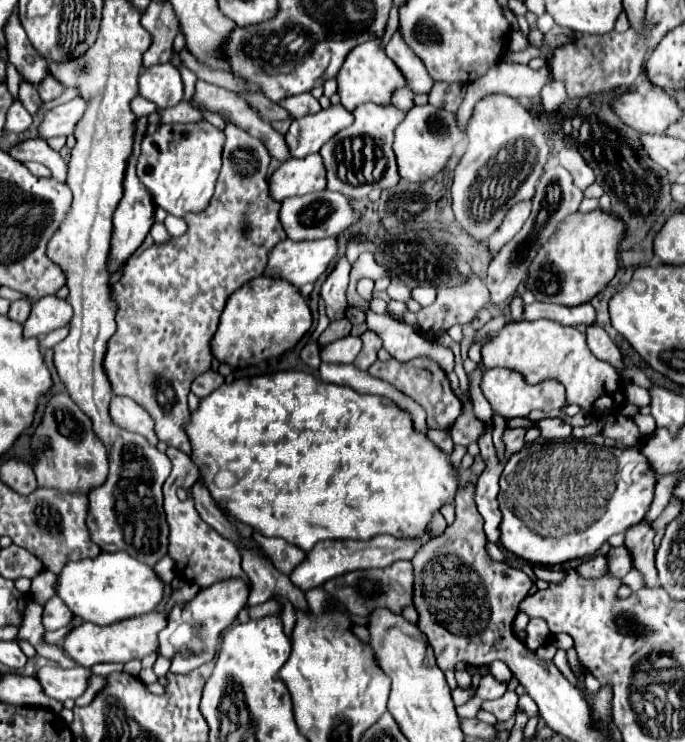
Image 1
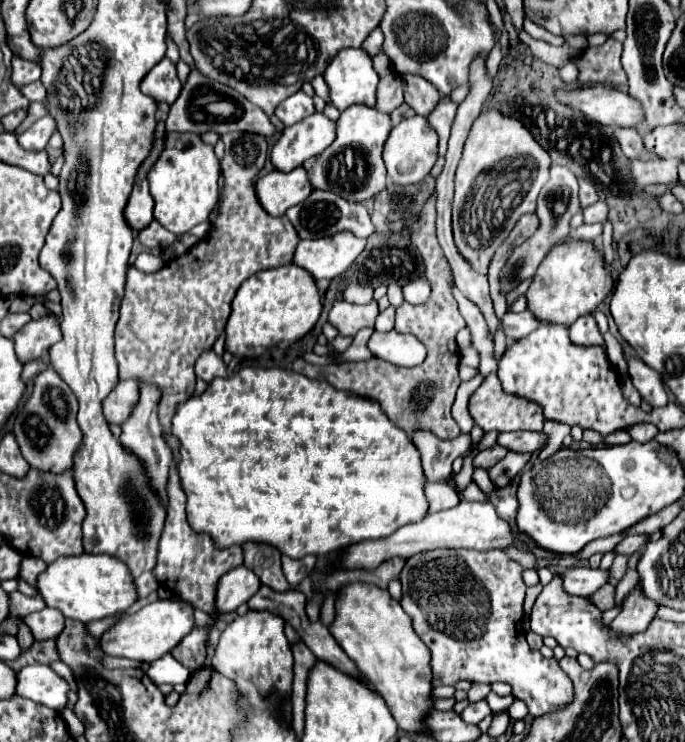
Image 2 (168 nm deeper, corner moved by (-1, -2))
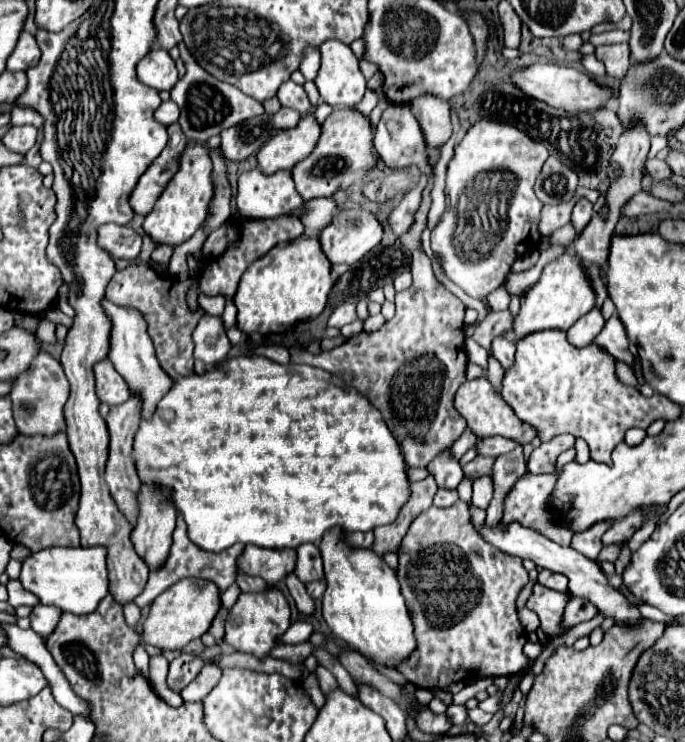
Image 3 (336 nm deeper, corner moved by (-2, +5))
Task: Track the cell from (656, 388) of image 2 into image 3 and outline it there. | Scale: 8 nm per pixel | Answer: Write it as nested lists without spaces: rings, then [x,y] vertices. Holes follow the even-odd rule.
[[[616,313],[606,321],[604,329],[596,335],[594,343],[604,347],[614,359],[620,359],[620,361],[626,361],[626,363],[634,365],[634,357],[630,355],[630,349],[628,349],[628,339],[626,339],[624,325],[622,325],[622,321],[618,319]]]

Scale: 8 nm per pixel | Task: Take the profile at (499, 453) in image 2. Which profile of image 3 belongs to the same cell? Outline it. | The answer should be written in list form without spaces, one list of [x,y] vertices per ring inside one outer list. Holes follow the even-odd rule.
[[[474,457],[468,465],[462,467],[462,471],[464,471],[464,477],[468,477],[470,481],[476,481],[478,477],[490,475],[492,465],[494,465],[494,457]]]

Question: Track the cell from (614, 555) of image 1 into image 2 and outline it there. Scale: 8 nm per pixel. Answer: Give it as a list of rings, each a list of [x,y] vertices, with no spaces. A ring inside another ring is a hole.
[[[567,568],[563,574],[565,590],[577,596],[589,596],[601,586],[609,584],[609,570],[603,568]]]

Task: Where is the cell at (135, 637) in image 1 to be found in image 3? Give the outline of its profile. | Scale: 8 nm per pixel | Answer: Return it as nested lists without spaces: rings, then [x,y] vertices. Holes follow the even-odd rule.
[[[182,579],[154,599],[150,615],[144,621],[144,641],[158,649],[182,649],[186,643],[202,637],[210,629],[220,607],[222,601],[218,585],[214,585],[212,581]]]

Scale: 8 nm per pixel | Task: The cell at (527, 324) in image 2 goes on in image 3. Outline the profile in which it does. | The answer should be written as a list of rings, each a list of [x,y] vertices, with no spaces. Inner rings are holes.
[[[490,311],[482,321],[480,325],[474,329],[474,335],[472,339],[482,345],[484,349],[490,349],[490,343],[502,333],[510,333],[512,329],[512,315],[510,311]]]

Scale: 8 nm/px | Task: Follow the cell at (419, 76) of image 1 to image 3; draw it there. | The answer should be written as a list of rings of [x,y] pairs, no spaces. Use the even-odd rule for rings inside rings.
[[[418,97],[410,103],[410,109],[426,135],[426,147],[430,151],[440,149],[452,135],[448,101],[438,97]]]

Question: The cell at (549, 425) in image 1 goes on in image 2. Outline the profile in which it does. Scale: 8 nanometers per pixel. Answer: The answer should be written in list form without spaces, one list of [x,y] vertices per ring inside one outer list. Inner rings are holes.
[[[503,432],[497,438],[497,444],[513,450],[513,452],[539,452],[545,448],[549,436],[541,432]]]

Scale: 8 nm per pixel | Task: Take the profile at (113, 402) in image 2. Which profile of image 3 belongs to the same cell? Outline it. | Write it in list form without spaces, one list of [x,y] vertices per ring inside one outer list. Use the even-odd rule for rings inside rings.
[[[108,359],[98,361],[94,365],[94,375],[96,375],[96,393],[100,401],[108,405],[120,405],[130,397],[130,389],[124,377],[114,369],[114,365]]]

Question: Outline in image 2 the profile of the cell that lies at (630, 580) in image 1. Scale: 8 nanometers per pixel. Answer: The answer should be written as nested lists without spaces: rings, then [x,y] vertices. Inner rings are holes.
[[[605,584],[601,590],[597,590],[595,594],[591,594],[589,598],[595,602],[597,608],[601,610],[609,610],[615,604],[615,584]]]

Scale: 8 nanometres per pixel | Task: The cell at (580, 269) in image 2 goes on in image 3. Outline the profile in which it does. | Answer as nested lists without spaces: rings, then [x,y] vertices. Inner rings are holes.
[[[560,255],[558,259],[554,259],[544,267],[540,279],[524,293],[520,313],[514,317],[512,341],[518,341],[530,333],[544,329],[566,331],[594,307],[594,301],[596,293],[582,269],[582,263],[574,255]]]

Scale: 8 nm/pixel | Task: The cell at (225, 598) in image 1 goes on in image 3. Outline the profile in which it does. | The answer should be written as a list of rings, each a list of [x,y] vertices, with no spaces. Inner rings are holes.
[[[246,545],[238,559],[238,571],[258,575],[272,585],[294,571],[294,553],[294,549],[258,549],[256,545]]]

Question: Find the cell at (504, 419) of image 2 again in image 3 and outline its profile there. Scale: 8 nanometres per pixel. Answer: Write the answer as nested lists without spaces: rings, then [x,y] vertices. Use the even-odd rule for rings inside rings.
[[[480,377],[480,379],[474,379],[474,381],[466,381],[458,389],[458,393],[454,397],[454,407],[466,419],[468,429],[478,439],[500,435],[500,437],[506,437],[506,439],[516,441],[518,445],[526,445],[526,443],[532,443],[532,439],[536,437],[536,431],[530,425],[524,425],[524,421],[520,421],[514,415],[514,411],[510,409],[510,405],[506,405],[506,401],[502,399],[502,395],[492,389],[492,385],[488,383],[486,377]]]

